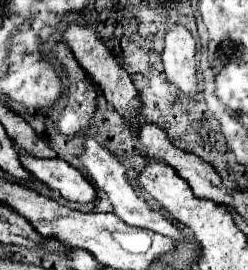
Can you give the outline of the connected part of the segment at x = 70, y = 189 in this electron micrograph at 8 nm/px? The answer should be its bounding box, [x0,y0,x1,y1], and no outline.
[18,149,94,203]

